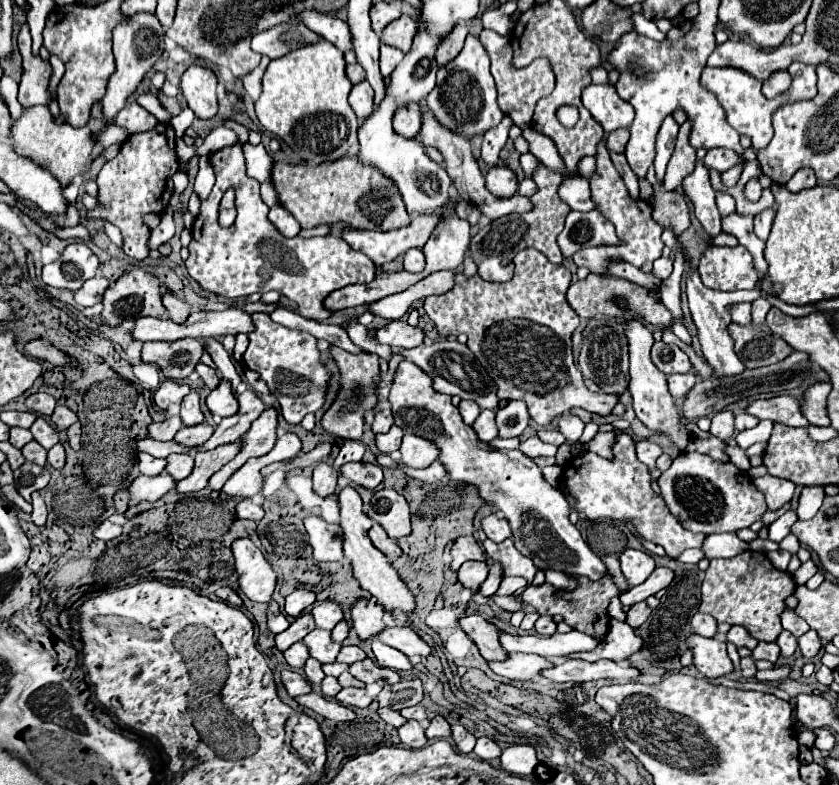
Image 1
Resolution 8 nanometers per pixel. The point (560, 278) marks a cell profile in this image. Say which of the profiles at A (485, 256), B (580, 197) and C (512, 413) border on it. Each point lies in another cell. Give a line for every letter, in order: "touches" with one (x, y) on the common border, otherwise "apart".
A: touches (541, 253)
B: apart
C: touches (525, 405)

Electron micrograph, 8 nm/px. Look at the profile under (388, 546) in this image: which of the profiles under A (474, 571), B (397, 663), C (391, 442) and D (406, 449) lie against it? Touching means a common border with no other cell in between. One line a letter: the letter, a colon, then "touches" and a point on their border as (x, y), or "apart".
A: apart
B: apart
C: apart
D: apart

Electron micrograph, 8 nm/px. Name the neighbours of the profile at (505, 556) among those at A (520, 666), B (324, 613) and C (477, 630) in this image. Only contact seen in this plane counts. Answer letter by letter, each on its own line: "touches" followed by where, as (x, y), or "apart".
A: apart
B: apart
C: apart

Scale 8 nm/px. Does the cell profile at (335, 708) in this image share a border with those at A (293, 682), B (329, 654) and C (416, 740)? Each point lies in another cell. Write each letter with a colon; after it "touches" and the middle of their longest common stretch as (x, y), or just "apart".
A: touches (303, 694)
B: apart
C: apart

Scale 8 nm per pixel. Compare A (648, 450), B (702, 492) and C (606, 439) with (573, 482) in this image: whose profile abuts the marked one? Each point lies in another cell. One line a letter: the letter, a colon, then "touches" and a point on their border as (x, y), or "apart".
A: touches (642, 461)
B: touches (677, 518)
C: touches (610, 449)

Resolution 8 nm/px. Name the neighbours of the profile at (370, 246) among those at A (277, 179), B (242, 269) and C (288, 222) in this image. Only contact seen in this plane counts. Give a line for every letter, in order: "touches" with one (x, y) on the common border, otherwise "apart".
A: touches (381, 230)
B: touches (359, 251)
C: apart

